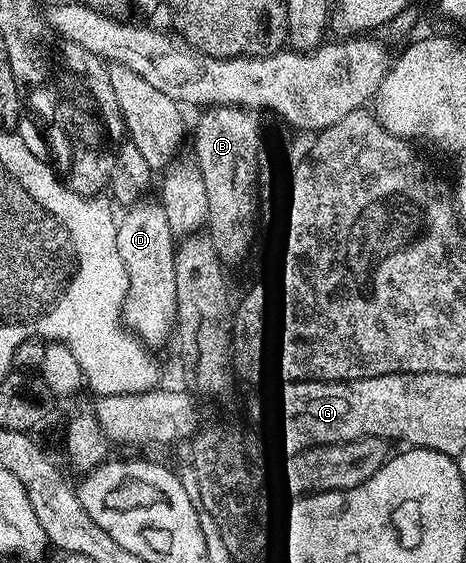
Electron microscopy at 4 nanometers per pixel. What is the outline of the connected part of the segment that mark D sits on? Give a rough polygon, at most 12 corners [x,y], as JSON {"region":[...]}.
{"region":[[159,200],[114,225],[119,316],[153,347],[169,335],[170,230]]}

